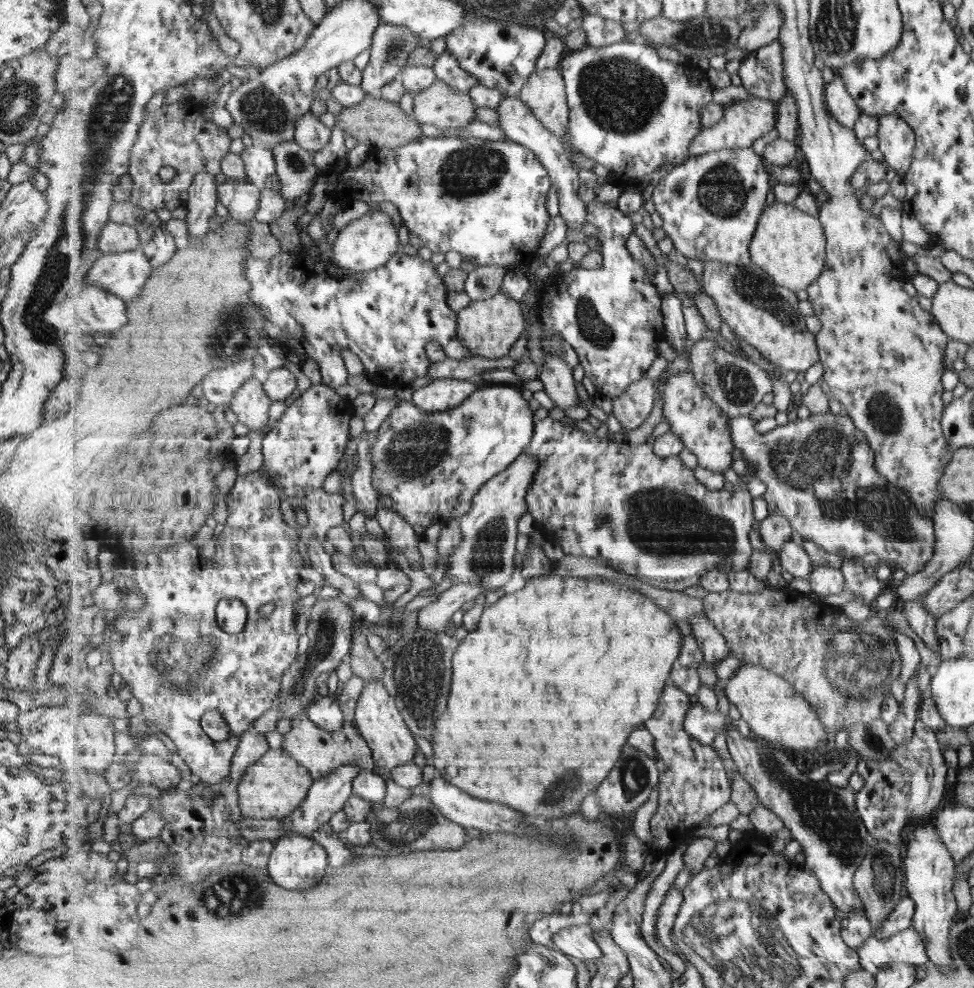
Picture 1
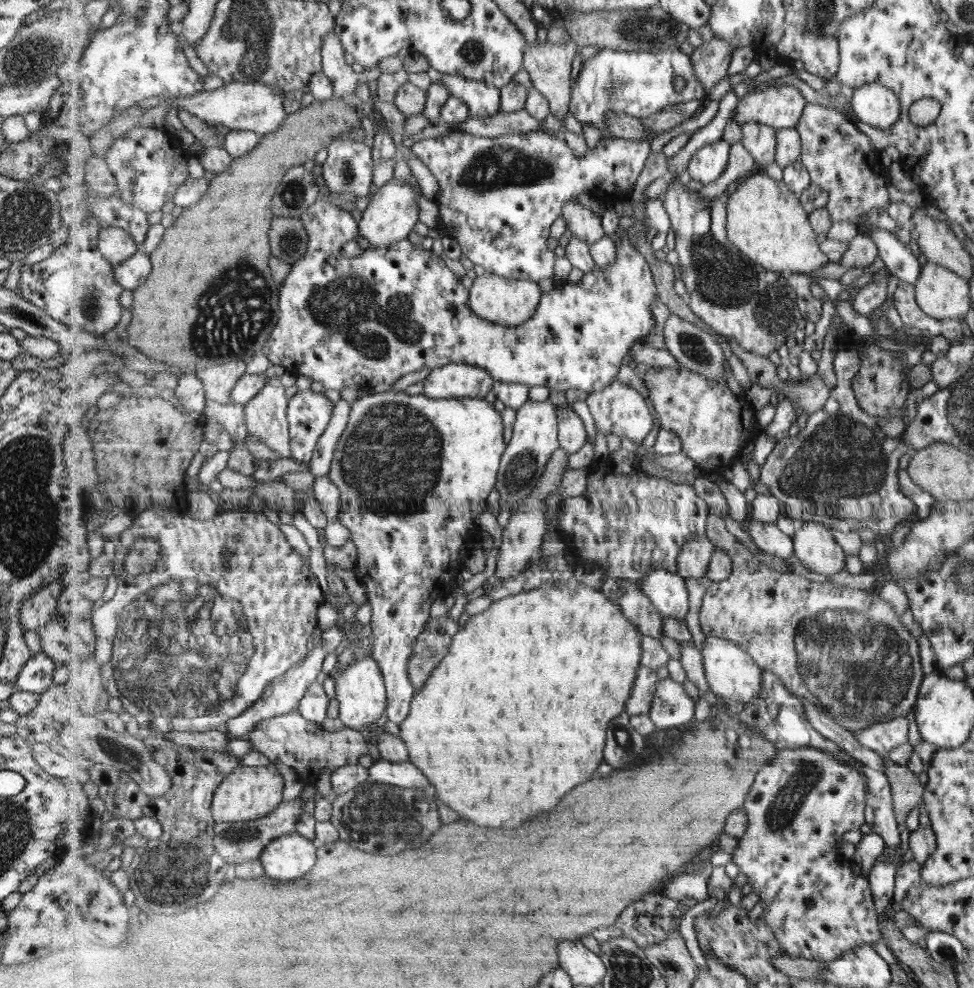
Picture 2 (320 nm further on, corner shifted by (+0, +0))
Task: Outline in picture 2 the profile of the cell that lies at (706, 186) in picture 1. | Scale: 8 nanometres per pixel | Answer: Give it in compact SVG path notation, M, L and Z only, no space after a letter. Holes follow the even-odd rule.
M723 138L702 146L693 155L687 172L703 185L715 182L727 168L731 147Z

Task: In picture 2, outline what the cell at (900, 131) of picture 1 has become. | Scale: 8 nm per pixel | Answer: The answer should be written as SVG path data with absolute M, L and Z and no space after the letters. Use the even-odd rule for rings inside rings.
M869 83L854 89L851 101L856 117L875 130L891 128L901 117L899 95L883 83Z

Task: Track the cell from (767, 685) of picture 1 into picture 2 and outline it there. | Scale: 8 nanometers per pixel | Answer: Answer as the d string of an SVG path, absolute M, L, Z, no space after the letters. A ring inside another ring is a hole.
M707 637L702 653L708 683L715 695L723 699L729 698L742 701L744 706L760 697L760 690L763 684L762 672L764 669L741 645L734 640Z

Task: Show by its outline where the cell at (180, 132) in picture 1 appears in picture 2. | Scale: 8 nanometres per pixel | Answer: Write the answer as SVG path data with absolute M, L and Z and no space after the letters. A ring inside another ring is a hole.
M135 127L112 142L105 159L118 180L118 196L147 214L161 210L174 200L177 189L188 182L191 155L175 137L163 128Z

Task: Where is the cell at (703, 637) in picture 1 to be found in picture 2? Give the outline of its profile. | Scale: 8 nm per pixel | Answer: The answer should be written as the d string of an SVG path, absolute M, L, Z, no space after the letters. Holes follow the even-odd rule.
M659 567L645 575L641 589L657 607L663 617L684 621L690 609L690 596L686 580L681 575Z

